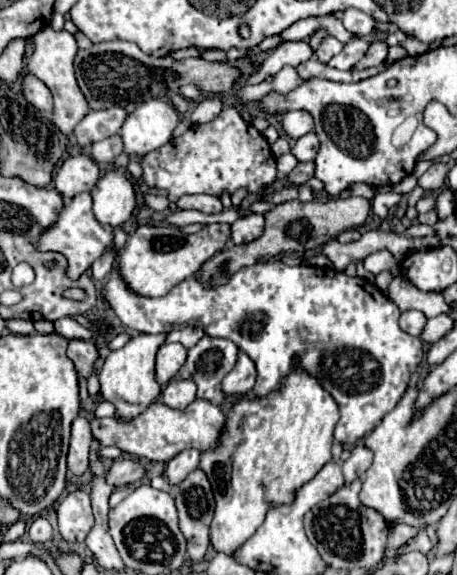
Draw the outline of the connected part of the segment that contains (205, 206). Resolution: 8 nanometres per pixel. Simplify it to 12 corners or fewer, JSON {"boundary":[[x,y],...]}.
{"boundary":[[181,196],[177,208],[191,208],[205,214],[221,212],[217,196]]}

